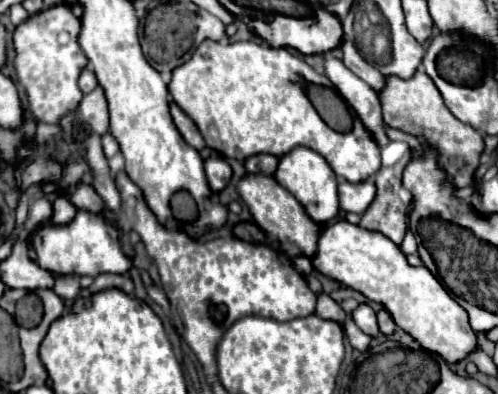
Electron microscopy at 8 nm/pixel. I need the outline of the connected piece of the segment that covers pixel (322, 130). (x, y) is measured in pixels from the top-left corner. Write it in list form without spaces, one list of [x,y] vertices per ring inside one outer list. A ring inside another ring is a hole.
[[[202,41],[194,55],[172,71],[172,81],[168,83],[168,91],[176,105],[196,123],[200,133],[206,139],[206,145],[224,155],[226,159],[244,161],[256,153],[272,153],[274,157],[282,157],[292,151],[296,145],[308,147],[320,153],[332,171],[352,183],[360,183],[374,175],[380,169],[380,147],[364,129],[360,119],[356,117],[350,133],[338,133],[320,119],[310,99],[306,97],[304,85],[310,82],[311,66],[306,64],[298,54],[288,53],[284,47],[272,47],[266,41],[240,41],[235,43],[216,43]],[[210,127],[214,127],[216,135],[210,135]]]

